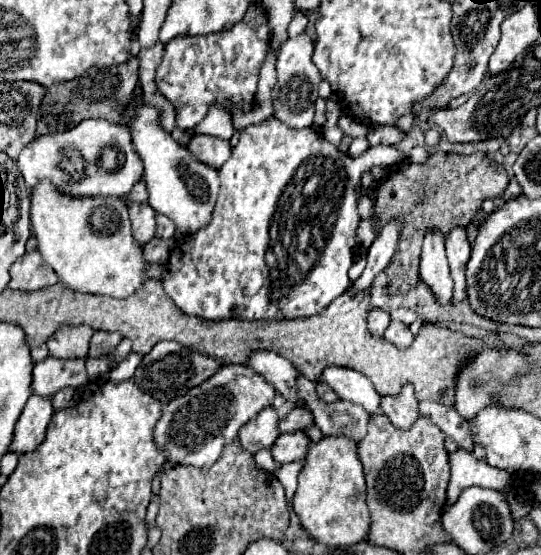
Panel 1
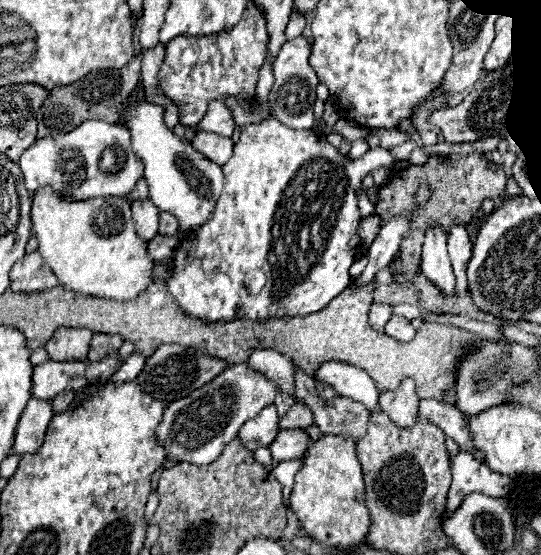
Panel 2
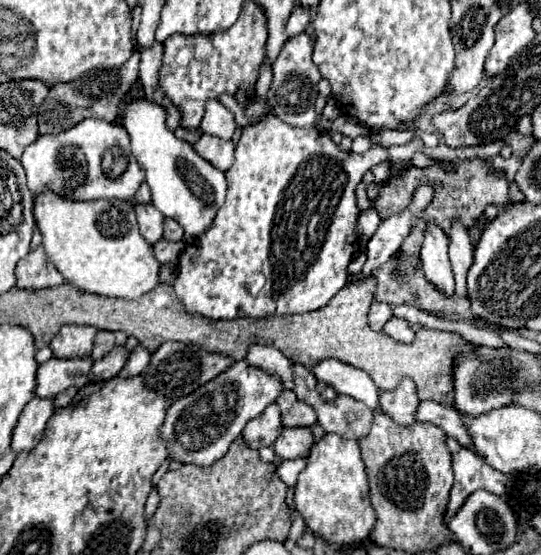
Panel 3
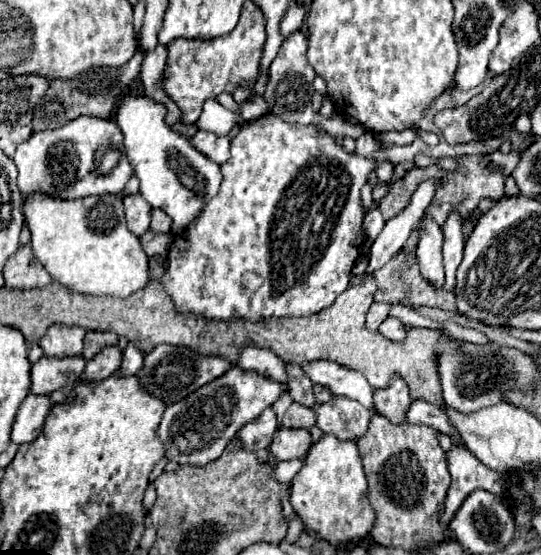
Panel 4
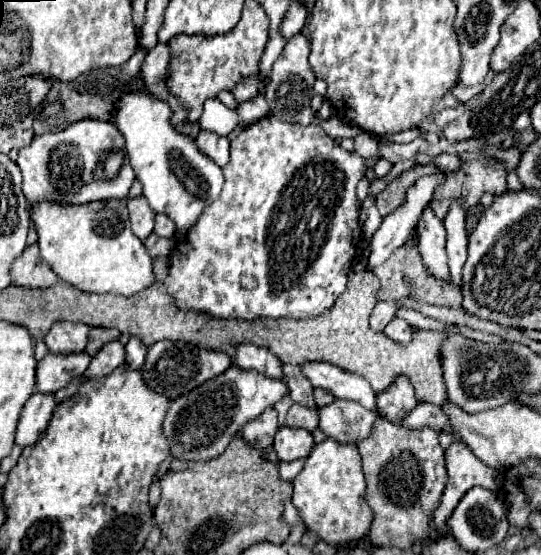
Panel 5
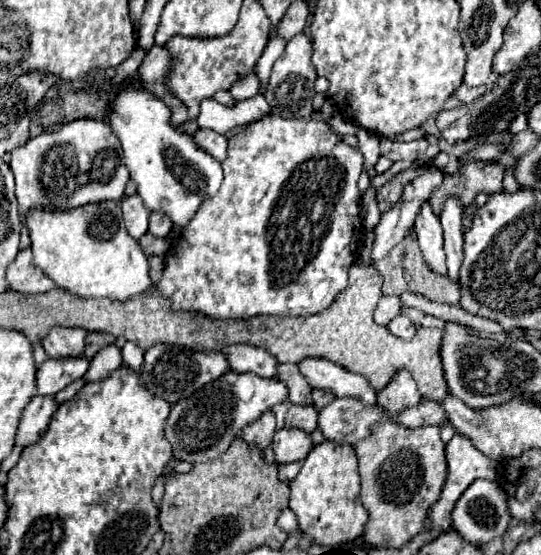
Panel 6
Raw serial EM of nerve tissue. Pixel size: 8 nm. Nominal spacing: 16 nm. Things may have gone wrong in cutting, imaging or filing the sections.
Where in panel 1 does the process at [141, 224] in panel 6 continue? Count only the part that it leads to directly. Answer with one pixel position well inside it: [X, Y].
[143, 217]

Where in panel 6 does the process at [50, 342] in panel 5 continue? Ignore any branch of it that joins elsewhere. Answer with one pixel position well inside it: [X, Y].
[64, 342]

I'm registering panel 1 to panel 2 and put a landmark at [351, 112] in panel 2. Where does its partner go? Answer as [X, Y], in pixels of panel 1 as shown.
[353, 109]

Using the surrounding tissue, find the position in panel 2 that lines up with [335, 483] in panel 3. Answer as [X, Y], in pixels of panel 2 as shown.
[331, 485]

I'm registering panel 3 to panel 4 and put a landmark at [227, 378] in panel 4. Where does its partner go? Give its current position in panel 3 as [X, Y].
[232, 373]

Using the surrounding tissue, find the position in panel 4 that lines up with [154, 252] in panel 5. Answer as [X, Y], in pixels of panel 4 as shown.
[150, 249]

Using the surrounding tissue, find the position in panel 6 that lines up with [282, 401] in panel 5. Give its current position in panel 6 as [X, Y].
[281, 403]

